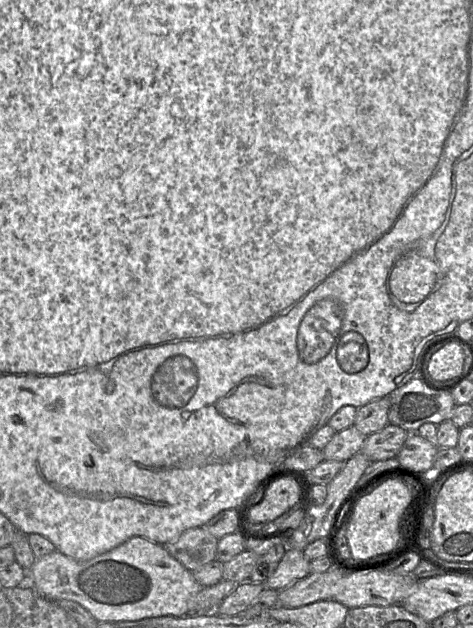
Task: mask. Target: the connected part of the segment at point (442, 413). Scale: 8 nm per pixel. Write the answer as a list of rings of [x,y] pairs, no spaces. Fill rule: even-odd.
[[[419,377],[411,379],[389,396],[388,422],[408,432],[425,423],[440,424],[455,407],[451,391],[430,389]]]

